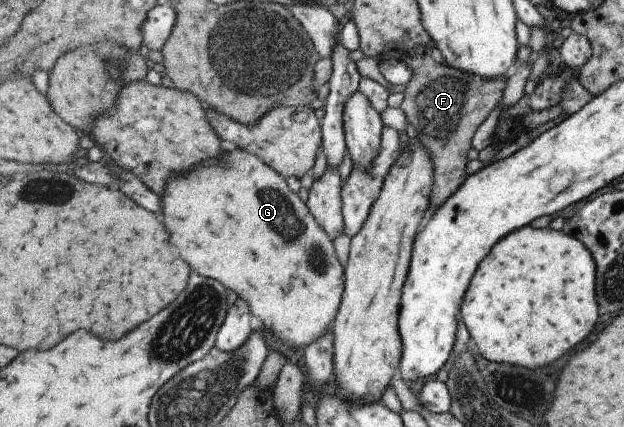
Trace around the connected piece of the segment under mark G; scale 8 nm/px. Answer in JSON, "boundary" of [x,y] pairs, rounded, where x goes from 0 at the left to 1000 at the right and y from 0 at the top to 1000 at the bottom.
{"boundary":[[[389,349],[370,351],[367,361],[361,361],[361,370],[354,379],[316,389],[316,398],[309,398],[309,407],[287,407],[287,412],[280,412],[277,426],[271,426],[271,445],[264,445],[264,454],[258,459],[258,473],[261,473],[264,529],[274,543],[274,562],[271,567],[277,567],[277,576],[287,581],[296,595],[296,614],[303,614],[309,623],[309,632],[316,632],[319,642],[329,642],[335,651],[354,656],[361,670],[373,674],[386,698],[396,698],[399,712],[402,712],[402,731],[409,735],[410,756],[417,761],[415,754],[421,754],[421,768],[433,773],[438,787],[466,808],[486,810],[487,815],[495,808],[495,801],[502,801],[511,787],[518,787],[521,773],[534,759],[534,749],[540,740],[540,726],[546,717],[550,689],[553,689],[554,625],[550,625],[550,618],[543,614],[543,600],[540,600],[537,576],[534,576],[534,560],[508,520],[508,513],[494,485],[494,475],[486,473],[479,464],[479,454],[463,440],[460,419],[452,407],[447,407],[436,389],[421,379],[410,361]]]}

